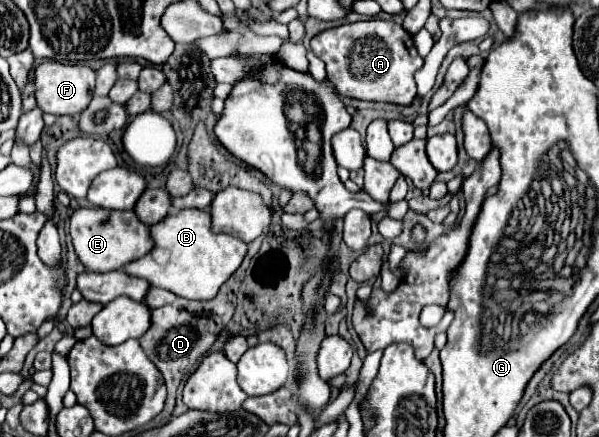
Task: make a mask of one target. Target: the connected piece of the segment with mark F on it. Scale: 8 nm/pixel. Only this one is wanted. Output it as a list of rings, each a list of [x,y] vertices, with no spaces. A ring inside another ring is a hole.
[[[45,60],[43,64],[39,64],[35,68],[35,98],[37,98],[37,106],[43,112],[51,112],[55,116],[63,116],[63,114],[79,114],[83,112],[93,94],[91,90],[95,88],[95,70],[89,66],[81,66],[81,64],[61,64],[55,60]]]

